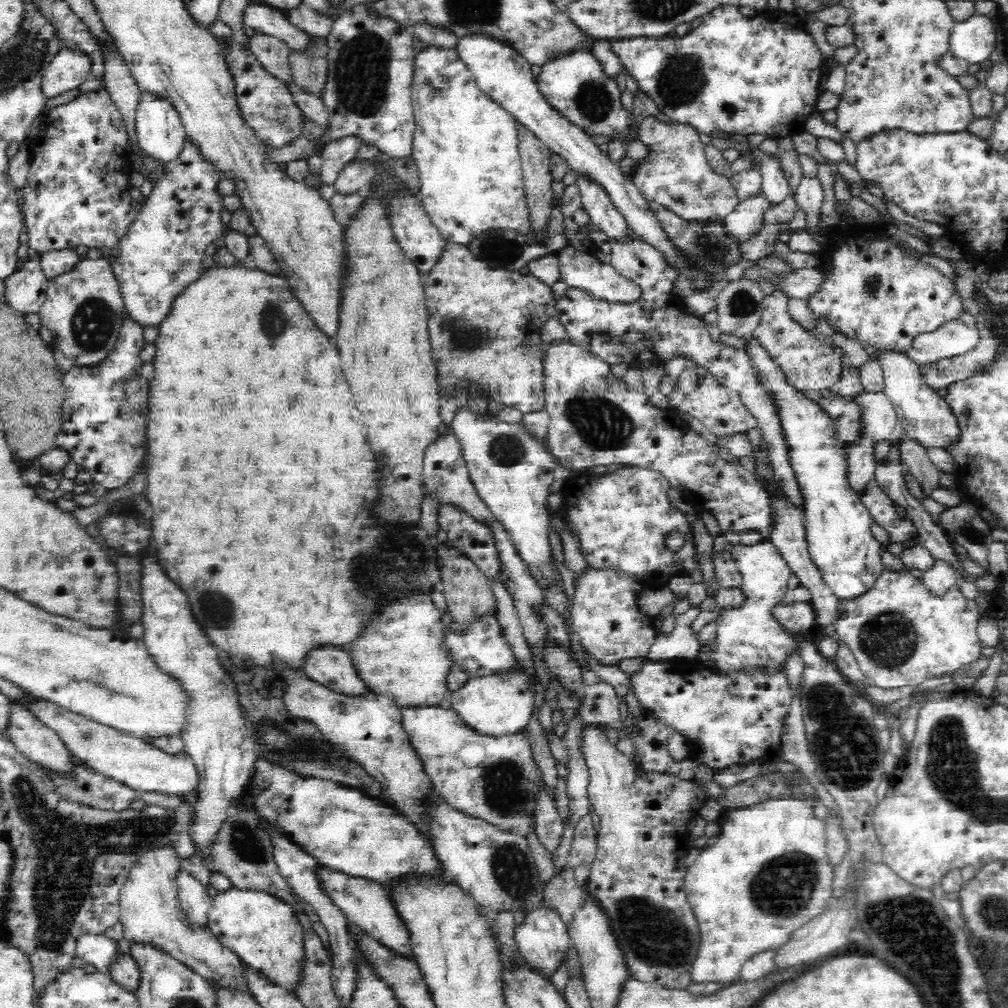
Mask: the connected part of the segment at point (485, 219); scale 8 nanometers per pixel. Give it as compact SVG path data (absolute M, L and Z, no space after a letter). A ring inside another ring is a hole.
M436 45L425 46L420 49L414 56L412 84L410 84L410 97L413 117L415 118L415 134L413 138L413 156L416 163L419 180L421 182L418 196L422 199L422 206L426 209L426 213L432 222L437 226L439 233L445 241L470 244L474 238L478 238L482 232L492 230L492 228L500 228L504 230L514 230L518 234L530 235L532 228L532 219L530 219L530 211L528 203L526 203L526 193L523 185L523 170L521 169L521 159L518 153L518 139L516 117L498 104L498 101L492 99L488 94L476 84L475 79L470 72L470 69L460 59L457 48L438 48Z

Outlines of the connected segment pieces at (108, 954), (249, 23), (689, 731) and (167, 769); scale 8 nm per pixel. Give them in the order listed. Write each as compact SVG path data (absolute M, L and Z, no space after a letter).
M83 932L76 939L75 956L92 964L96 970L108 973L107 968L113 956L118 952L117 943L105 933Z
M251 1L242 11L242 25L253 31L282 40L290 50L302 50L308 46L310 36L294 27L274 7Z
M646 657L642 668L630 676L630 685L642 708L664 719L667 728L680 731L688 739L688 762L697 760L718 770L732 764L752 764L756 760L771 763L780 755L782 730L793 700L792 687L782 667L764 671L762 665L756 665L753 669L738 667L722 671L710 669L696 659L673 665L671 661L653 661Z
M35 698L30 702L22 702L40 720L61 736L62 741L71 752L71 756L80 758L100 774L118 783L125 784L136 791L158 792L164 796L180 796L191 798L196 795L200 778L198 767L188 753L170 754L156 748L151 741L135 737L118 729L100 724L85 716L60 708L57 704Z

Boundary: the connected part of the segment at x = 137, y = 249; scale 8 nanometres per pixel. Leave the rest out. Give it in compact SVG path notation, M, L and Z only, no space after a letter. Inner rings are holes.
M185 135L175 160L163 164L162 174L152 182L150 196L142 203L142 208L136 212L134 220L130 221L126 232L120 237L114 255L107 258L122 295L124 315L132 322L143 328L158 326L170 312L182 289L201 275L204 251L215 238L224 235L220 212L225 196L218 191L218 182L222 177L224 171L207 160L202 149L188 135Z

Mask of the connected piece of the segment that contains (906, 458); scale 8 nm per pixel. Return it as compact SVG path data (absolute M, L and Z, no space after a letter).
M908 437L899 439L896 451L905 469L914 475L920 487L926 491L926 498L930 498L931 492L940 486L938 477L941 471L928 458L928 450Z

